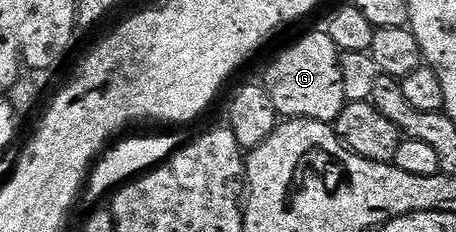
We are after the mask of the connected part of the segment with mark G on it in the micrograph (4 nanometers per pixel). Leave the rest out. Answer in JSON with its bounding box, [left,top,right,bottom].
[262,31,345,124]

